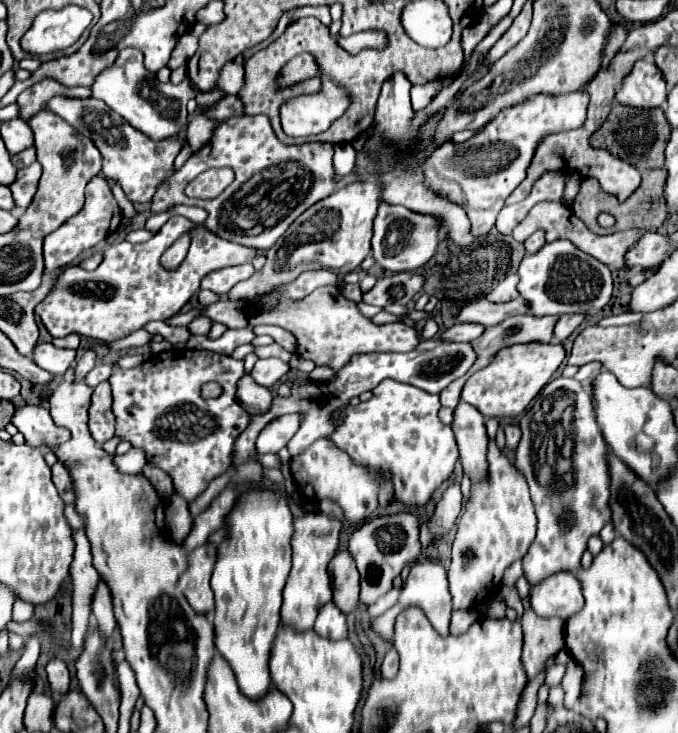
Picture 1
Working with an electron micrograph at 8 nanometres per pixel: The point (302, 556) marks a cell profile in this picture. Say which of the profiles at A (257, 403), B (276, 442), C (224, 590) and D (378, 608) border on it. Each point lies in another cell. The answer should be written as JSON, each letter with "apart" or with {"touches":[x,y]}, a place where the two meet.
{"A":"apart","B":"apart","C":{"touches":[289,572]},"D":"apart"}

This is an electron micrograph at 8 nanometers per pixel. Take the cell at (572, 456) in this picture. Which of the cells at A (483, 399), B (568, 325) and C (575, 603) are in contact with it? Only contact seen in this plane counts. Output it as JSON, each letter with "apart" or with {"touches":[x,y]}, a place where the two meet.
{"A":{"touches":[534,398]},"B":"apart","C":{"touches":[553,574]}}

